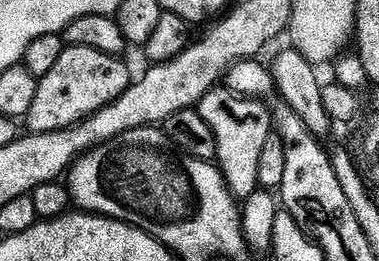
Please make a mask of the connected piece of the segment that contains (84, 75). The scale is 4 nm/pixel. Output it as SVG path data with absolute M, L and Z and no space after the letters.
M68 46L59 55L59 63L55 63L52 71L37 82L35 103L31 103L31 111L27 118L29 133L50 133L60 129L70 129L72 125L80 125L86 117L93 116L103 107L119 99L131 84L129 69L121 57L112 57L103 51L95 51L91 47Z

